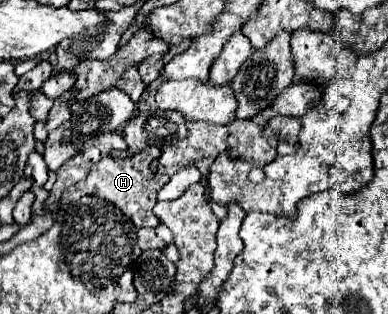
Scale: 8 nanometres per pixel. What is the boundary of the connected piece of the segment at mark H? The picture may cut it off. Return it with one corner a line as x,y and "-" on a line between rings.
151,145
149,149
145,149
137,155
125,157
125,159
113,159
113,157
101,159
91,169
87,179
83,179
83,183
77,183
75,187
69,187
63,193
61,203
71,203
71,201
77,201
85,195
97,195
101,199
107,199
115,207
119,207
125,215
129,215
129,219
135,223
135,227
153,227
155,229
159,225
159,219
153,215
153,207
157,203
157,193
169,181
169,175
159,173
159,171
151,171
151,163
155,159
159,159
159,155
161,155
159,147

